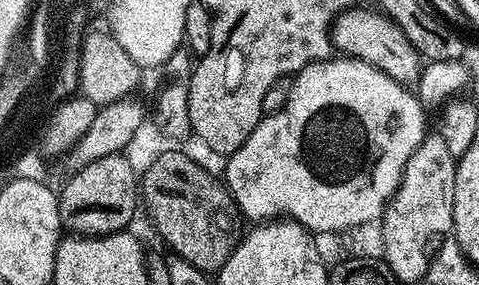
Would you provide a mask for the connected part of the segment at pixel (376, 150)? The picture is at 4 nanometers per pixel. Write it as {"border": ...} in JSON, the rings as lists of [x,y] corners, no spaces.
{"border":[[[345,55],[305,65],[299,73],[293,74],[292,91],[288,95],[288,103],[284,103],[284,107],[280,111],[263,116],[262,122],[252,131],[252,135],[248,135],[245,143],[225,158],[224,184],[230,191],[237,212],[241,216],[243,213],[244,216],[251,217],[254,223],[262,223],[267,219],[289,219],[300,223],[314,235],[342,233],[345,229],[358,229],[361,225],[368,224],[369,221],[377,222],[385,213],[386,204],[393,199],[395,191],[398,190],[398,184],[402,182],[404,167],[408,163],[408,159],[412,159],[413,153],[420,147],[428,134],[428,128],[426,128],[428,109],[422,105],[417,92],[410,90],[409,93],[406,89],[409,88],[403,82],[392,79],[384,71]]]}

